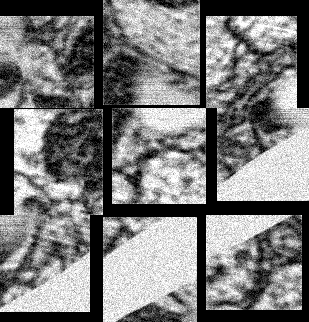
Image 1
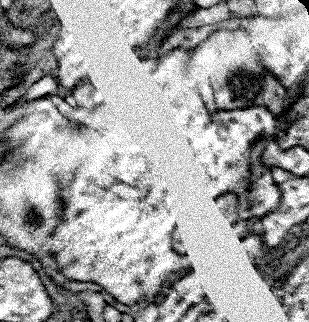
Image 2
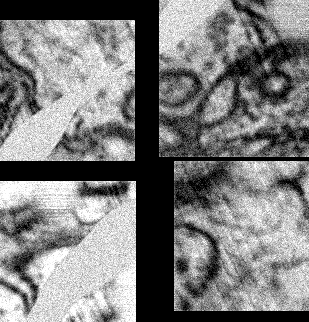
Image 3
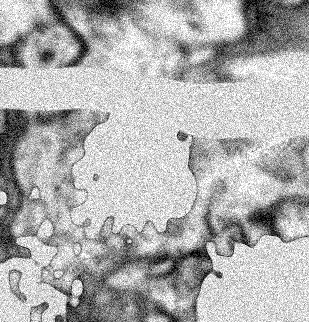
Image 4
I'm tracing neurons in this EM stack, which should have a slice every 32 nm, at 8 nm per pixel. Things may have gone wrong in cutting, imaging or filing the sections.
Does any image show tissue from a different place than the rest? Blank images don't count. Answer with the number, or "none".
1

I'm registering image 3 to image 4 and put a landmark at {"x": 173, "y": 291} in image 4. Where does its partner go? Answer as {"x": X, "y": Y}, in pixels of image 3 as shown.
{"x": 248, "y": 118}

